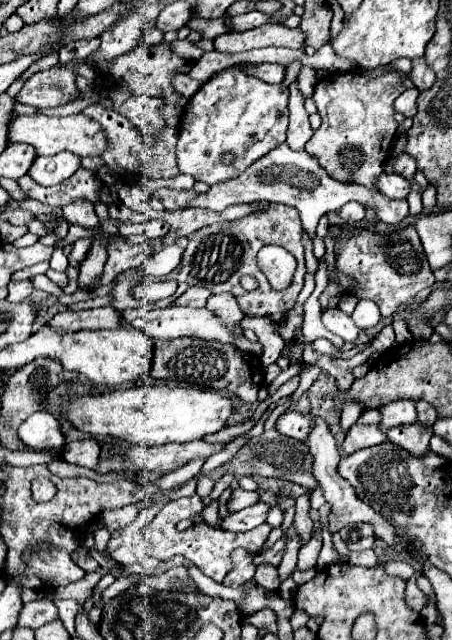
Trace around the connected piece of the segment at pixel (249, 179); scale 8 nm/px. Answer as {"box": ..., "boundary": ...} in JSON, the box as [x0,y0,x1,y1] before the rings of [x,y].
{"box":[186,143,408,237],"boundary":[[[286,143],[278,145],[270,153],[266,153],[262,159],[252,163],[242,175],[236,179],[216,183],[212,185],[204,195],[196,195],[192,203],[186,207],[204,207],[212,211],[224,211],[230,205],[240,205],[240,203],[254,203],[254,201],[268,201],[268,203],[286,203],[292,205],[300,211],[302,225],[304,229],[314,237],[316,225],[320,215],[324,213],[334,213],[338,211],[344,203],[348,201],[358,201],[362,205],[374,205],[378,219],[388,223],[388,225],[404,225],[408,219],[408,203],[406,199],[388,199],[382,193],[374,193],[362,185],[352,185],[352,183],[340,183],[334,181],[326,175],[326,171],[318,165],[314,157],[310,157],[306,151],[292,151]]]}

